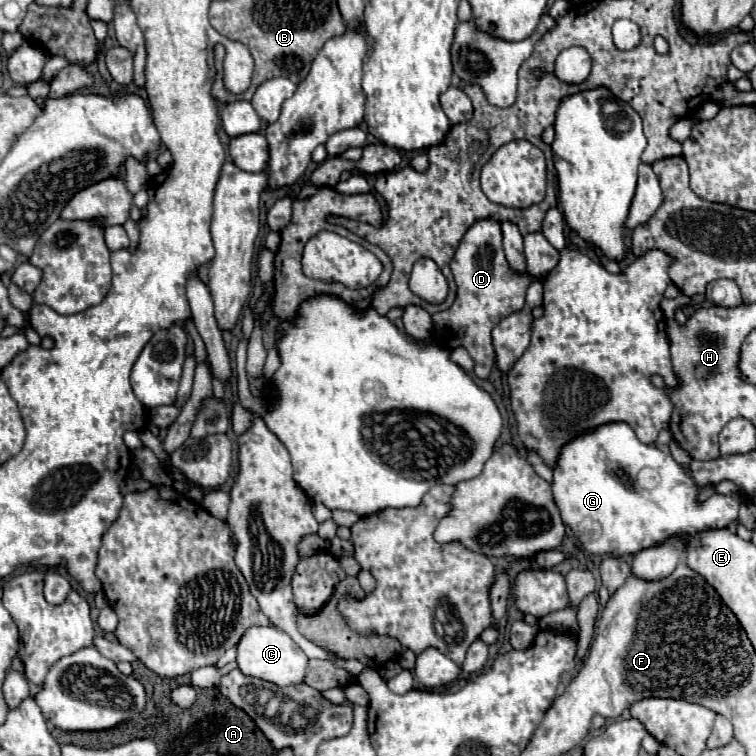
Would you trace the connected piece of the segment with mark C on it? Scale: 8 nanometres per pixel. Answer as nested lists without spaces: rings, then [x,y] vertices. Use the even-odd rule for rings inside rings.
[[[251,627],[239,641],[237,649],[237,665],[245,675],[259,677],[263,681],[271,681],[279,687],[283,685],[299,685],[305,681],[307,673],[307,655],[301,647],[283,631],[275,627]]]

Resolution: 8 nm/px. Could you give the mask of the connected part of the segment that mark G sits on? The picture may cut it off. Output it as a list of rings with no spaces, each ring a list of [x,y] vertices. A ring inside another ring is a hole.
[[[605,423],[565,443],[553,467],[551,491],[563,523],[573,529],[575,537],[589,553],[599,555],[635,555],[673,535],[695,535],[703,529],[729,527],[737,521],[739,513],[737,497],[715,495],[697,503],[697,485],[685,469],[681,469],[669,453],[663,453],[655,445],[641,443],[627,423]]]

